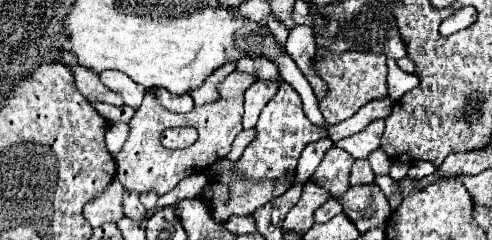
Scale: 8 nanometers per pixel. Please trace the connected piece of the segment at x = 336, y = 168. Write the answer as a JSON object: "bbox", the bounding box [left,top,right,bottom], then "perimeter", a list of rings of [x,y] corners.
{"bbox":[309,148,353,196],"perimeter":[[[329,148],[323,156],[323,162],[317,166],[317,170],[313,172],[313,176],[309,180],[313,180],[315,184],[319,184],[321,188],[327,188],[327,192],[331,196],[341,196],[347,188],[349,188],[349,168],[353,164],[353,156],[349,156],[345,150],[341,148]]]}

